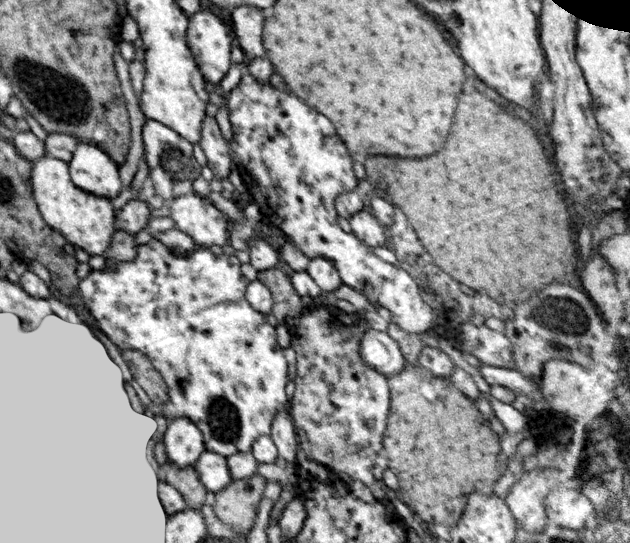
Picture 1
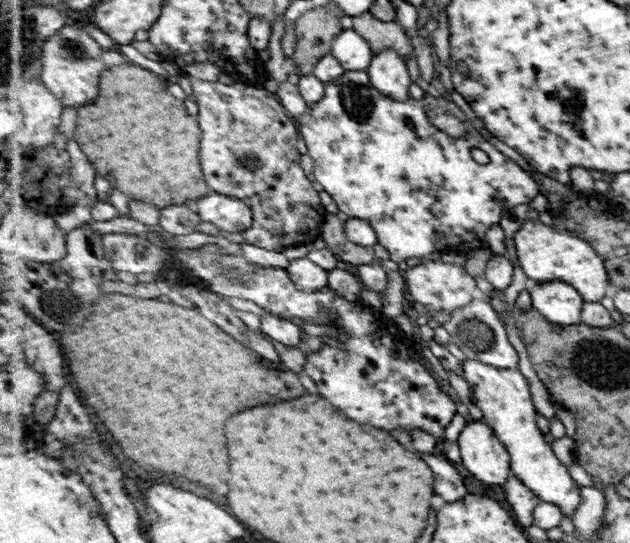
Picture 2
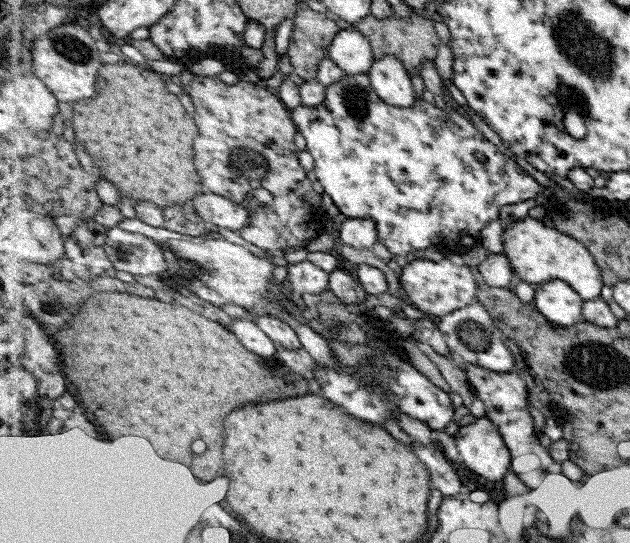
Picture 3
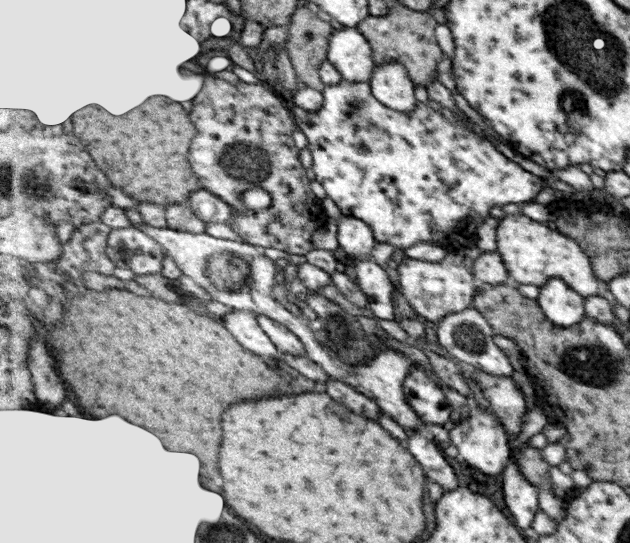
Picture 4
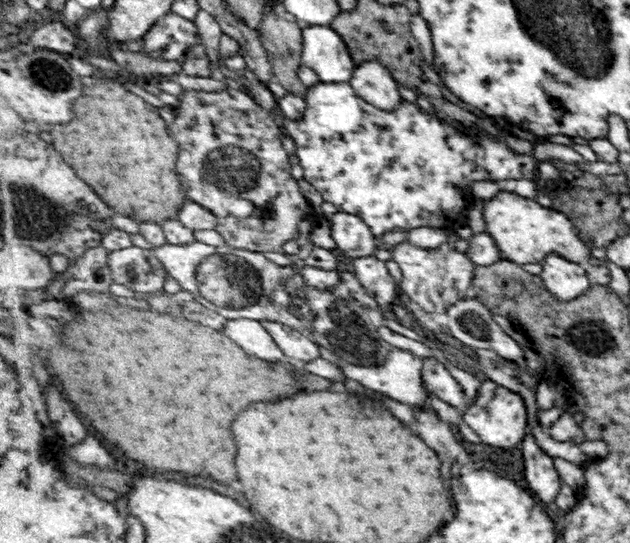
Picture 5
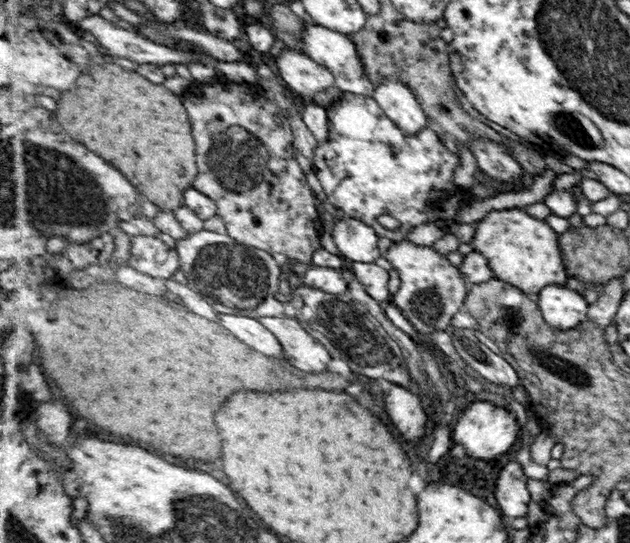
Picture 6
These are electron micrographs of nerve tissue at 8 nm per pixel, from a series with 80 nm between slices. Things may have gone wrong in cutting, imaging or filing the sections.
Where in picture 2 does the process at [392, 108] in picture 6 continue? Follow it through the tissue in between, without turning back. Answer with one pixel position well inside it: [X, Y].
[389, 73]

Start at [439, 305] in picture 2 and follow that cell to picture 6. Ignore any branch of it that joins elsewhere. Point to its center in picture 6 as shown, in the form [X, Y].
[432, 290]

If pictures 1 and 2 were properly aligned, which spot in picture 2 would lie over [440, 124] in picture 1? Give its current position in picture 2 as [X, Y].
[239, 450]

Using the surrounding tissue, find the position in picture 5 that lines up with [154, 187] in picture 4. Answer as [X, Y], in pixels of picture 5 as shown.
[146, 204]

